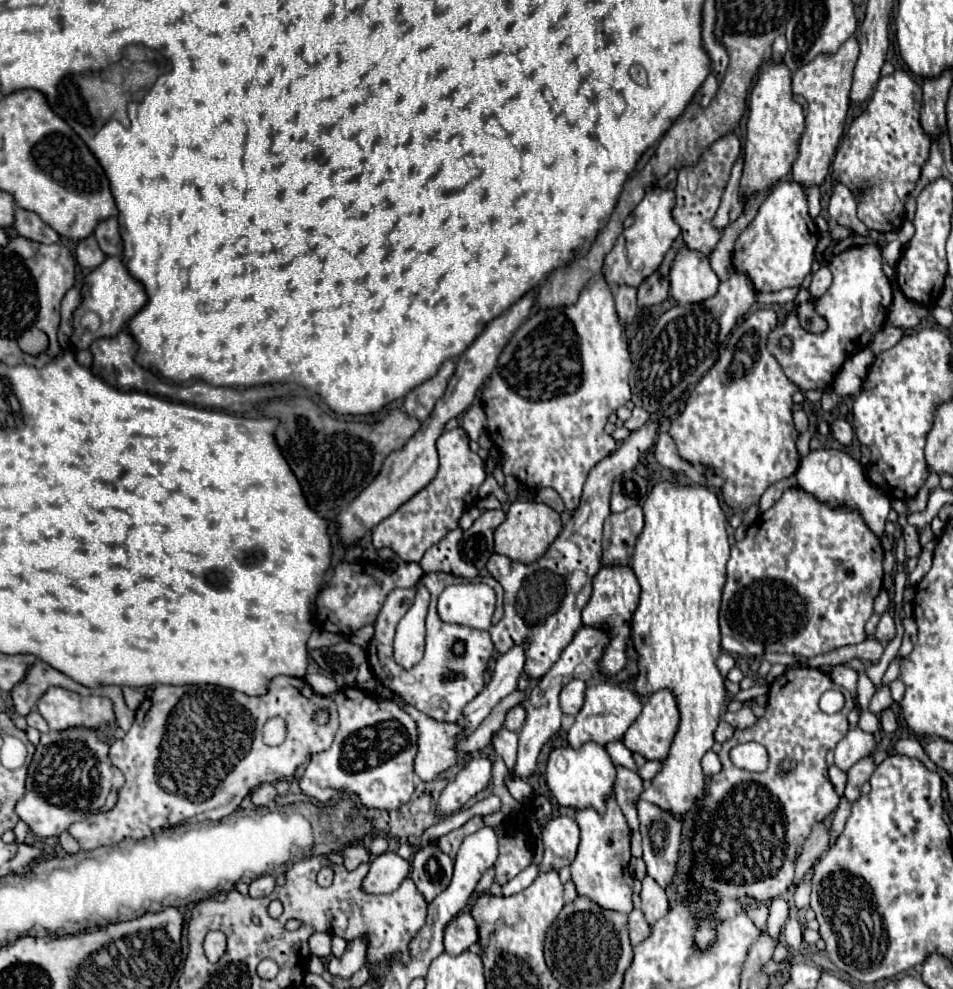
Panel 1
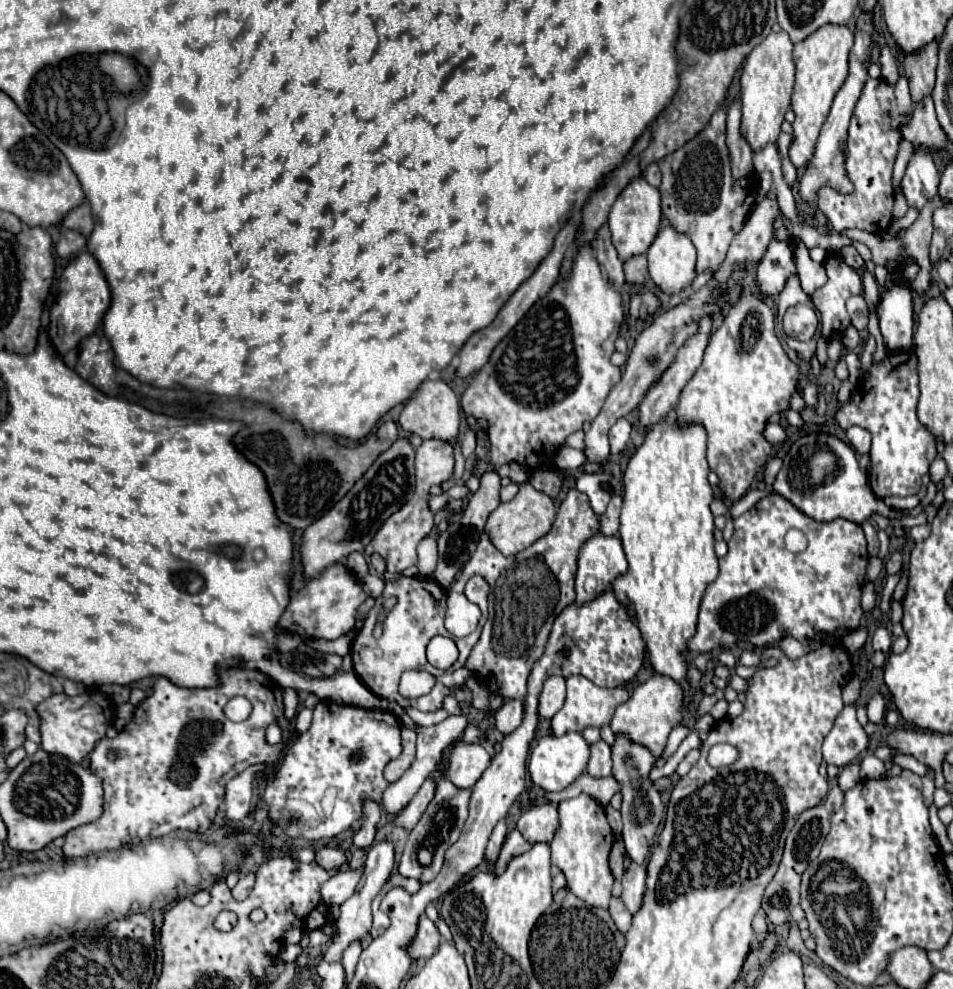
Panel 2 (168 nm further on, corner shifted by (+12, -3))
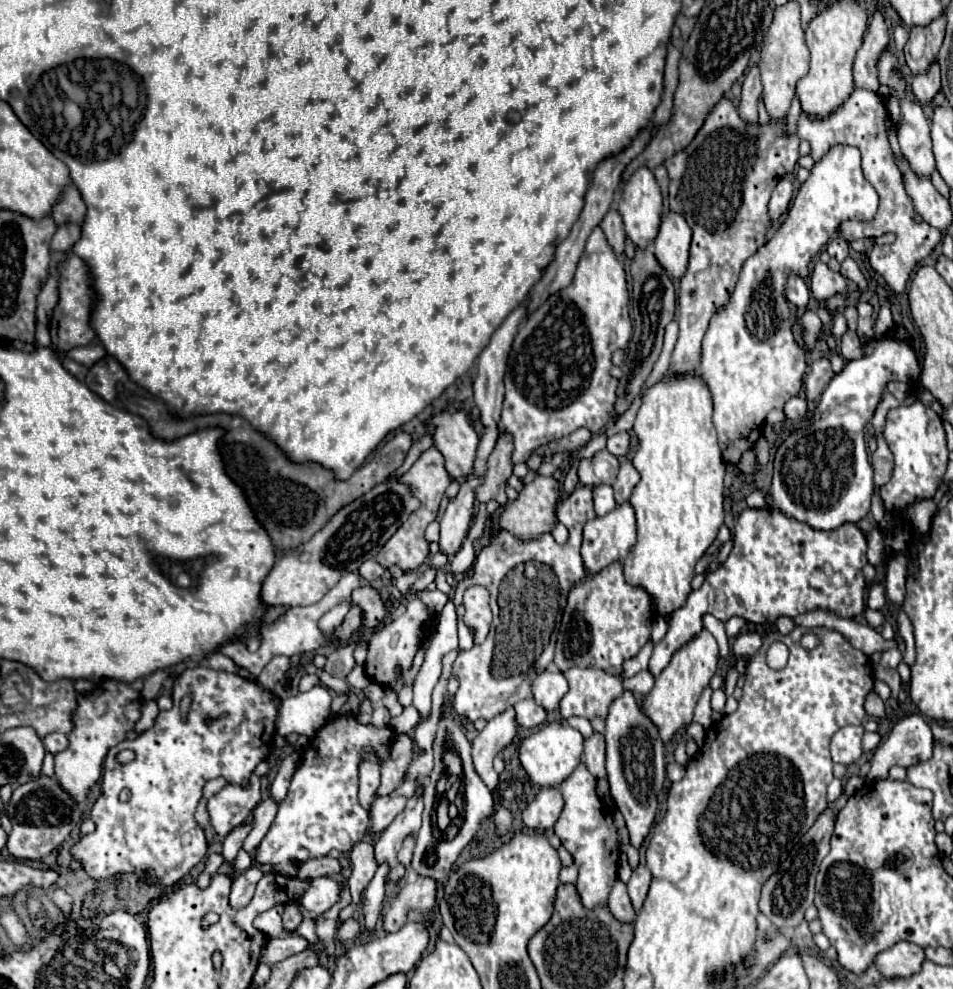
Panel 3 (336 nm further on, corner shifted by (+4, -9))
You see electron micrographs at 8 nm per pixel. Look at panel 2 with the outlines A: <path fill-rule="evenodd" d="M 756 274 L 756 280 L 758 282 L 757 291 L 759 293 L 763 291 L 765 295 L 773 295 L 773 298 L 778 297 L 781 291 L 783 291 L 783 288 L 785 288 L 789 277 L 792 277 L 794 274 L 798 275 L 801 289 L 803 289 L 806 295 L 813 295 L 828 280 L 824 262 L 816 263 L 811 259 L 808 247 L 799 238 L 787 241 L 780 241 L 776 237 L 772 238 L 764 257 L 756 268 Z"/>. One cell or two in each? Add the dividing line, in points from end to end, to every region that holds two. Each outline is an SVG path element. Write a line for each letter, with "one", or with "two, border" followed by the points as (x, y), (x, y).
A: two, border (793, 239), (792, 261), (796, 273)

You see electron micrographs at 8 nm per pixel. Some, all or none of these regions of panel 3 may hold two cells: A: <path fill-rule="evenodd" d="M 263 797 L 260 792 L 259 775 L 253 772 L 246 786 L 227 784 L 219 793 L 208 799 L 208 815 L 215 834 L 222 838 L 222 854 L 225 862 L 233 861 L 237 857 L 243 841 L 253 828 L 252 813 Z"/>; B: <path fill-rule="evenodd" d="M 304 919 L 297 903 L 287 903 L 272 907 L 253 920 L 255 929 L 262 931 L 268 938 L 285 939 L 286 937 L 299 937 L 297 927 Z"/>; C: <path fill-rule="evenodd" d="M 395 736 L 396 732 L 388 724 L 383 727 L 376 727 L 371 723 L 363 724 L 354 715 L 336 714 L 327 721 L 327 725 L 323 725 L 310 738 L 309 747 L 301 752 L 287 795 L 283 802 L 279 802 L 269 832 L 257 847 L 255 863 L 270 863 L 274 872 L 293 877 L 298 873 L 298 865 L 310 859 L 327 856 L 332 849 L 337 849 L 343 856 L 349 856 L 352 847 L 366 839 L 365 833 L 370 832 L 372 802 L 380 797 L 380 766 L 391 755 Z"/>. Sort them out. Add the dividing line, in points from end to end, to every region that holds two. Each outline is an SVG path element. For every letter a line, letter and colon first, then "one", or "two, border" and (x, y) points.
A: two, border (250, 819), (248, 818), (234, 826), (222, 838)
B: two, border (284, 906), (280, 920), (288, 930), (296, 930)
C: two, border (379, 766), (375, 758), (369, 754), (358, 767), (358, 802), (369, 812)

